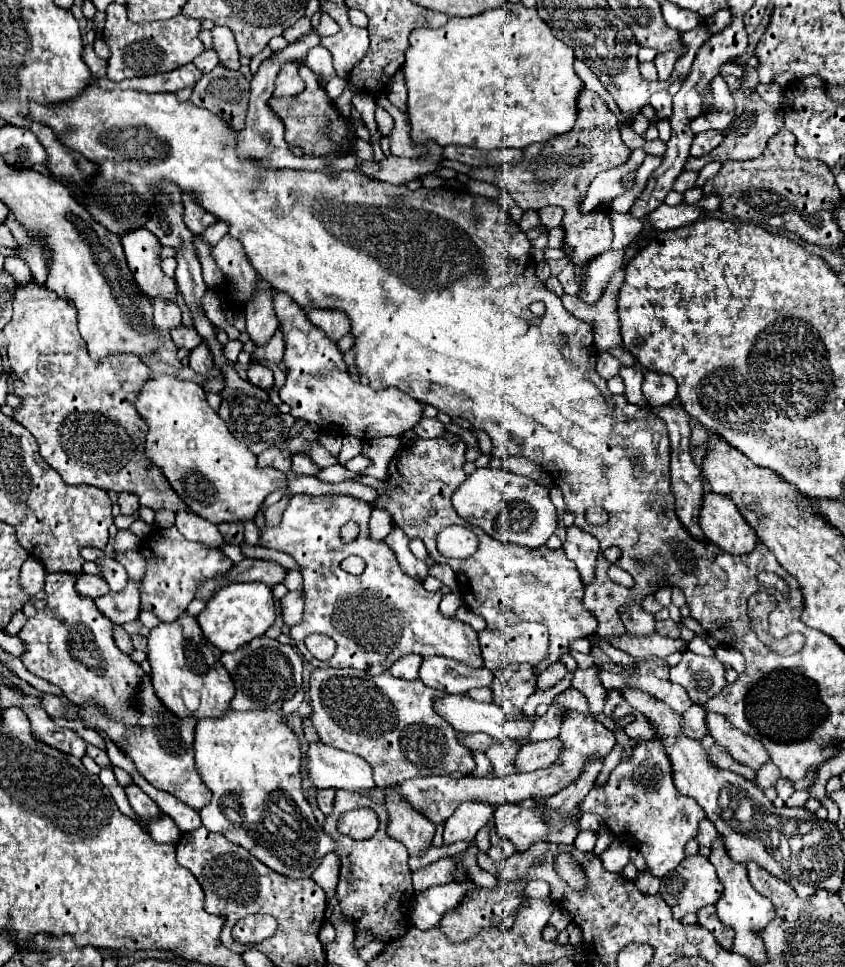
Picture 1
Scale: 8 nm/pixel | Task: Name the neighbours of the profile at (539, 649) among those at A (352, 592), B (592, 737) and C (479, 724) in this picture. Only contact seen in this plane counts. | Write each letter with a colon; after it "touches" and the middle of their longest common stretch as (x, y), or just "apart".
A: touches (479, 649)
B: apart
C: apart

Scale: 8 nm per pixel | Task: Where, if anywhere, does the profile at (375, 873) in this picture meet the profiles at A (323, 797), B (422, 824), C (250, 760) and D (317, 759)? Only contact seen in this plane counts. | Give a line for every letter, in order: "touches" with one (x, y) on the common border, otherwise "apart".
A: touches (333, 805)
B: touches (387, 825)
C: touches (331, 836)
D: touches (354, 792)

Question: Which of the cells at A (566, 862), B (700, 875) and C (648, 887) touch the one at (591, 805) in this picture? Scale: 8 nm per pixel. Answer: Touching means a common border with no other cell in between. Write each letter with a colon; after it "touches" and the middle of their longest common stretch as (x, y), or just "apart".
A: apart
B: touches (673, 867)
C: touches (652, 874)

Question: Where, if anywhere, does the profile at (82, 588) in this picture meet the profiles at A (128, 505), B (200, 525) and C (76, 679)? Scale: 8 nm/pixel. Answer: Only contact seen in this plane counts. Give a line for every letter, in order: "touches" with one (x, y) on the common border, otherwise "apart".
A: apart
B: apart
C: touches (80, 595)

